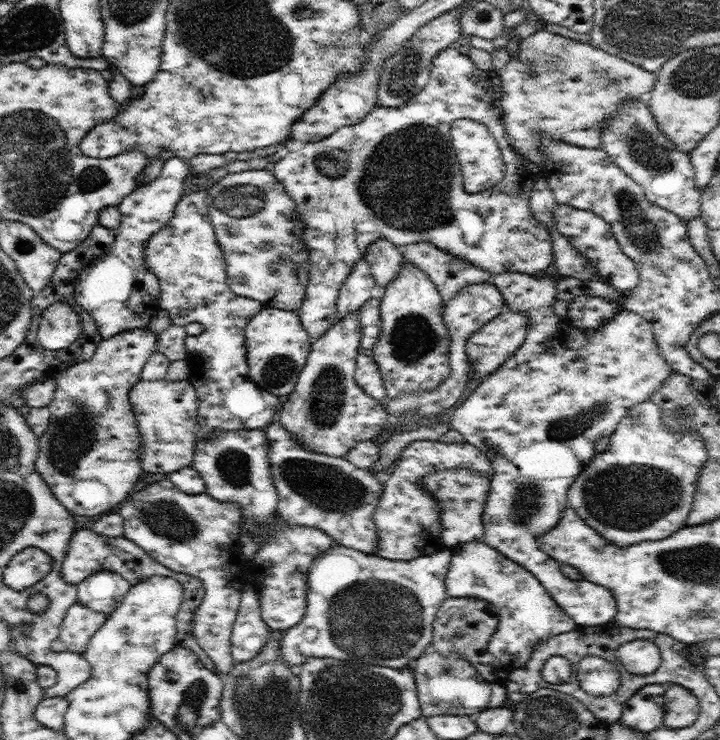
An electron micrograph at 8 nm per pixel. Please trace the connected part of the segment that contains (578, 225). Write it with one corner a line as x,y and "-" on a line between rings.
556,204
554,221
556,221
557,230
594,265
598,278
620,292
633,290
638,286
640,275
638,275
636,263
622,252
609,224
604,219
592,211
580,210
566,204

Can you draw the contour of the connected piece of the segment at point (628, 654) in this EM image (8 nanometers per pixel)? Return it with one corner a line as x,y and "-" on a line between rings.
636,639
619,644
617,657
622,661
626,670
635,675
652,674
662,663
657,644
646,639

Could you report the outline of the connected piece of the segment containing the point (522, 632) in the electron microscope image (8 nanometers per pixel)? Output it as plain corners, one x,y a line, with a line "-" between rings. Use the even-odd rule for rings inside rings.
483,540
458,543
451,551
451,564
446,576
447,594
453,597
480,597
499,610
498,627
488,639
488,652
507,670
524,667
536,644
576,629
570,618
546,591
544,585
526,568
510,560

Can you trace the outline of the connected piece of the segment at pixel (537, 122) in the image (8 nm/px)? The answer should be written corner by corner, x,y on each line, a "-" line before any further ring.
543,30
521,40
517,56
510,57
506,68
500,72
502,81
498,104
502,107
506,138
513,149
534,162
538,169
544,168
544,157
540,149
540,138
550,136
554,140
580,146
580,148
598,148
601,146
600,129
612,115
618,111
620,102
625,98
646,99
647,93
654,87
658,74
648,72
619,56
612,56
589,42
550,34

